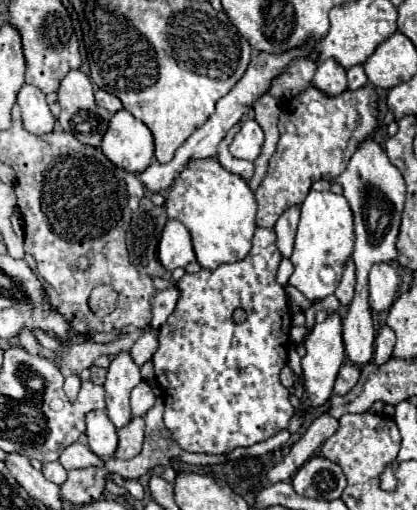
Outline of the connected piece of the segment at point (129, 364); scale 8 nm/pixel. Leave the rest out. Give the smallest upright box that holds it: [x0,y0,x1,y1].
[103,352,141,428]

